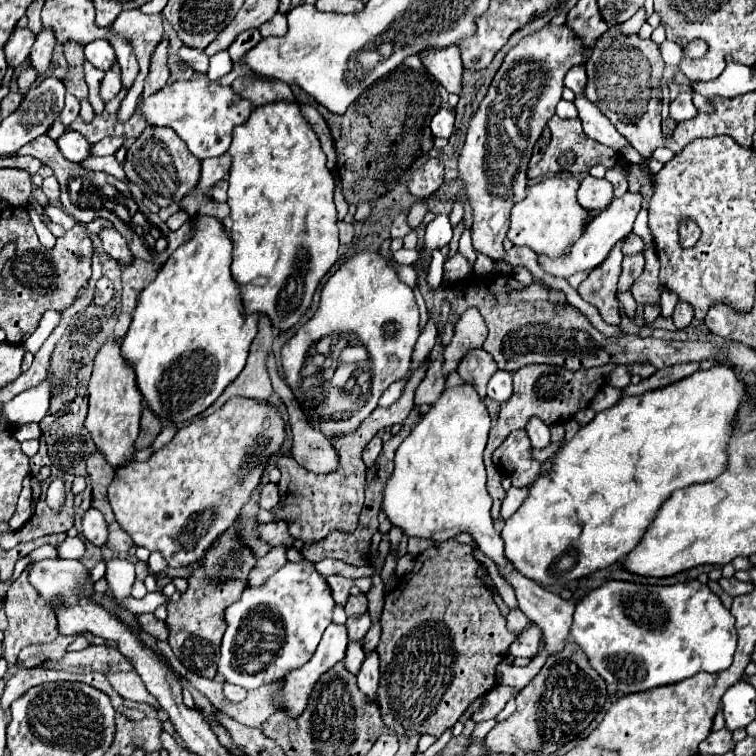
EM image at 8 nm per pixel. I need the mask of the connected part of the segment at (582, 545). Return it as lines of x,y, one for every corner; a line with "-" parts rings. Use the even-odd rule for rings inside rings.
713,364
709,370
697,370
695,374
679,380
679,382
673,382
673,384
667,384
659,390
651,390
651,392
645,392
645,394
639,394
639,396
629,396
629,398
621,398
613,408
609,410
603,410
599,412
589,424
581,426
581,430
573,436
573,440
569,440
561,454
555,458
553,462
553,468
549,470
549,474
541,476
535,480
533,488
529,490
525,502
519,506
519,510
505,522
505,528
501,532
501,538
505,542
505,554
507,558
515,564
515,568
535,580
535,582
541,582
545,586
551,586
551,588
557,588
557,586
565,586
569,584
569,580
573,578
581,578
581,576
589,576
593,574
595,570
599,568
607,568
619,560
623,560
645,536
645,532
649,530
651,522
655,520
655,514
659,512
659,508
663,506
663,502
667,498
671,498
671,494
679,488
687,488
695,482
709,482
709,480
715,480
719,474
725,472
727,468
727,458
729,458
729,442
733,438
733,432
735,432
735,420
737,420
737,412
739,412
739,406
745,402
747,398
747,384
735,374
735,370
731,366
725,366
725,364

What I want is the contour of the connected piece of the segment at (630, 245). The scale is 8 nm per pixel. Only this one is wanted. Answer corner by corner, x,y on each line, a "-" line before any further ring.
629,234
629,240
623,244
623,254
625,256
631,256
631,254
639,254
639,252
643,252
643,240
639,238
639,236
635,236
635,234

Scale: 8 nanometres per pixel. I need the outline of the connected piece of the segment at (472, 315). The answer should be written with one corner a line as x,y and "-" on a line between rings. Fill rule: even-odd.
469,308
459,324
455,326
455,336
451,338
449,346
445,348
445,364
443,364
443,372
445,376
457,368
459,360
463,358
463,354
469,350
469,348
477,348
483,344
487,336
487,326
483,322
483,316
477,308

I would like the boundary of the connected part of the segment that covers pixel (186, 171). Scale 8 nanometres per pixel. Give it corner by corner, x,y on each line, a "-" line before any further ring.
149,126
127,150
123,168
125,168
127,178
135,182
147,198
151,198
155,204
163,208
173,202
179,202
185,194
193,192
199,180
201,162
187,150
187,144
175,134
175,130

